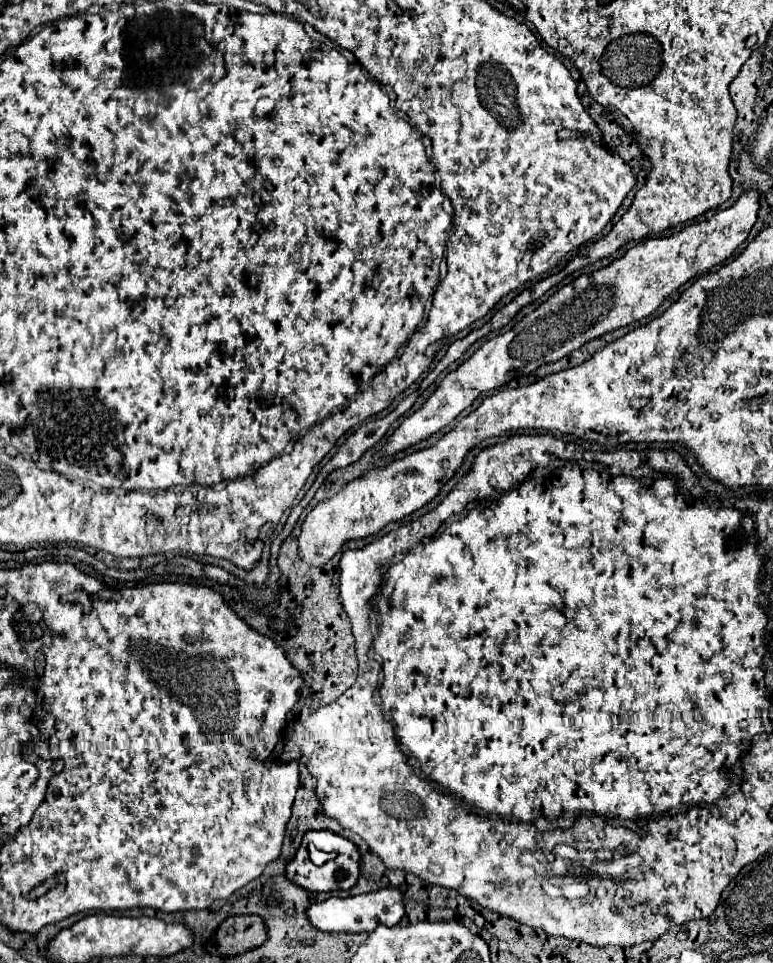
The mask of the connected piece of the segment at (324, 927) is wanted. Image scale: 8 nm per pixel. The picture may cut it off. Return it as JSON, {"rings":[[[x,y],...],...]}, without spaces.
{"rings":[[[385,887],[373,893],[365,893],[365,895],[355,895],[355,897],[331,897],[323,903],[311,905],[307,909],[307,917],[311,919],[313,927],[319,931],[327,931],[327,933],[371,933],[377,925],[387,925],[393,927],[401,921],[401,917],[405,915],[405,897],[399,889],[395,887]]]}

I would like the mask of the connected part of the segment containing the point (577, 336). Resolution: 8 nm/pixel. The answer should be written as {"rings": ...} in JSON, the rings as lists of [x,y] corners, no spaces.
{"rings":[[[745,191],[733,203],[733,207],[717,211],[711,219],[687,225],[681,231],[669,233],[667,237],[651,237],[641,241],[621,259],[611,261],[605,269],[597,269],[591,275],[581,275],[569,285],[561,287],[535,311],[513,325],[513,329],[489,339],[475,351],[475,355],[451,371],[441,381],[437,391],[427,399],[427,403],[395,429],[383,449],[383,455],[395,455],[415,443],[429,439],[433,433],[449,425],[479,395],[505,385],[517,375],[529,375],[543,363],[553,363],[567,357],[591,339],[649,317],[673,291],[677,291],[689,279],[705,275],[709,269],[731,257],[749,237],[749,231],[757,219],[757,211],[757,191]]]}

